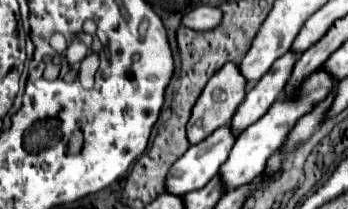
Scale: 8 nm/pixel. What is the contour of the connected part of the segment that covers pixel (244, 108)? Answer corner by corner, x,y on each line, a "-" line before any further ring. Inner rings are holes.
288,51
286,55
276,59
276,63
270,67
268,75
264,75
264,79
260,79
246,93
246,99
240,103
236,115
232,117
232,123
230,123
234,129
234,135
240,135
248,125
258,121
268,111
270,103
280,99
284,85
288,83
288,77
292,77
292,67
296,63
296,57
298,55
294,51

